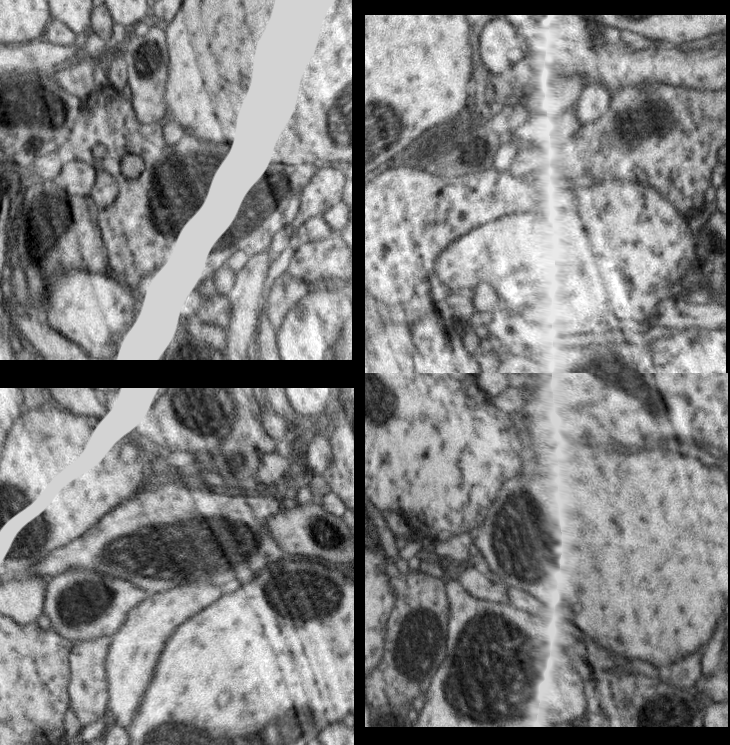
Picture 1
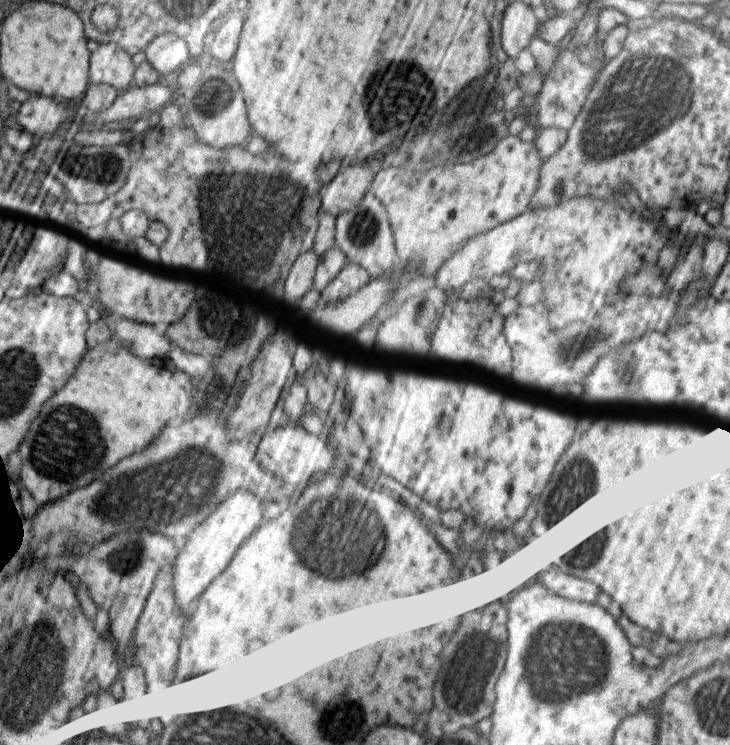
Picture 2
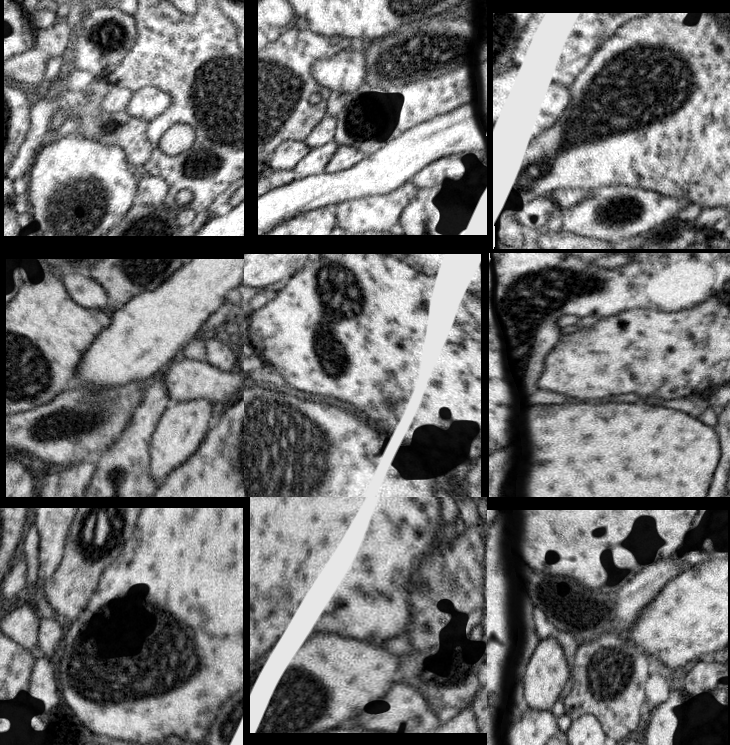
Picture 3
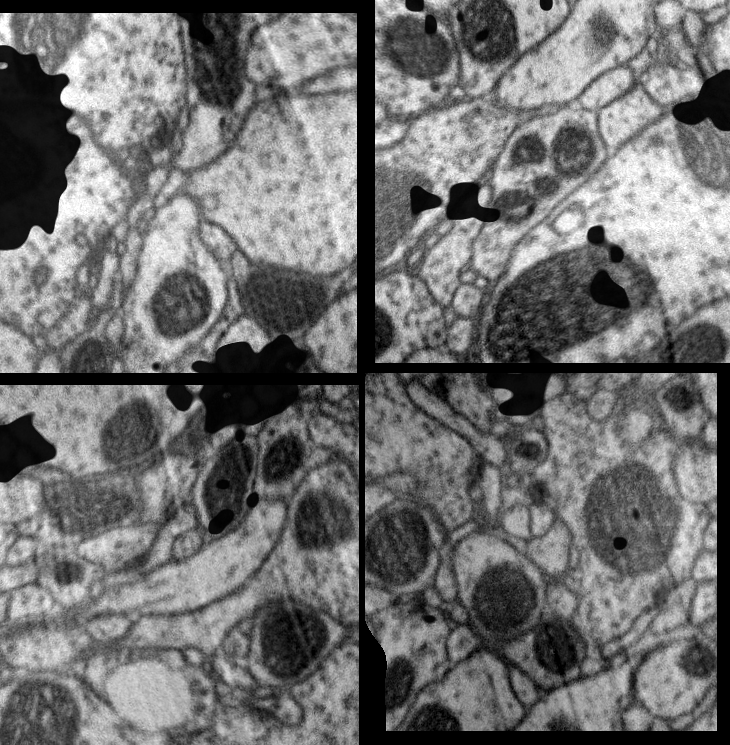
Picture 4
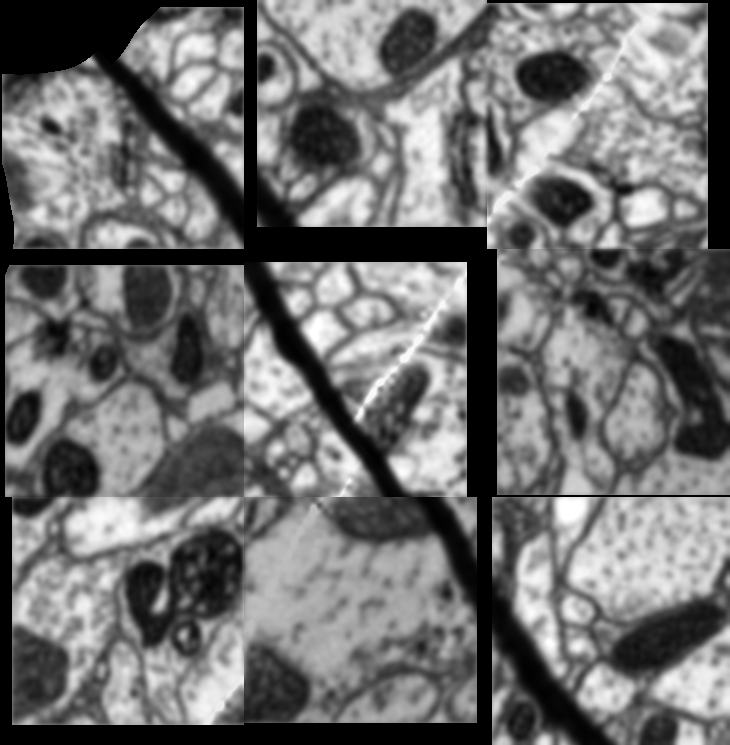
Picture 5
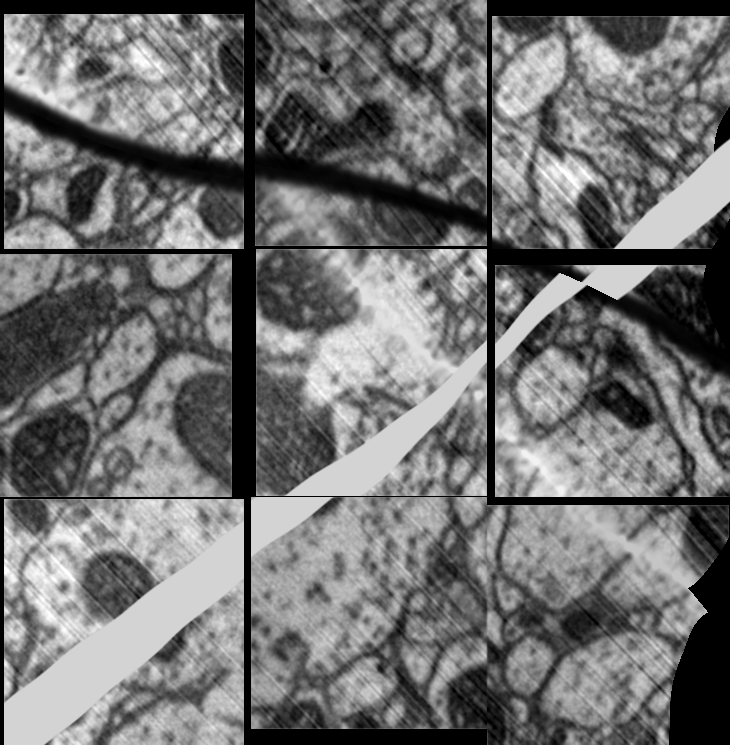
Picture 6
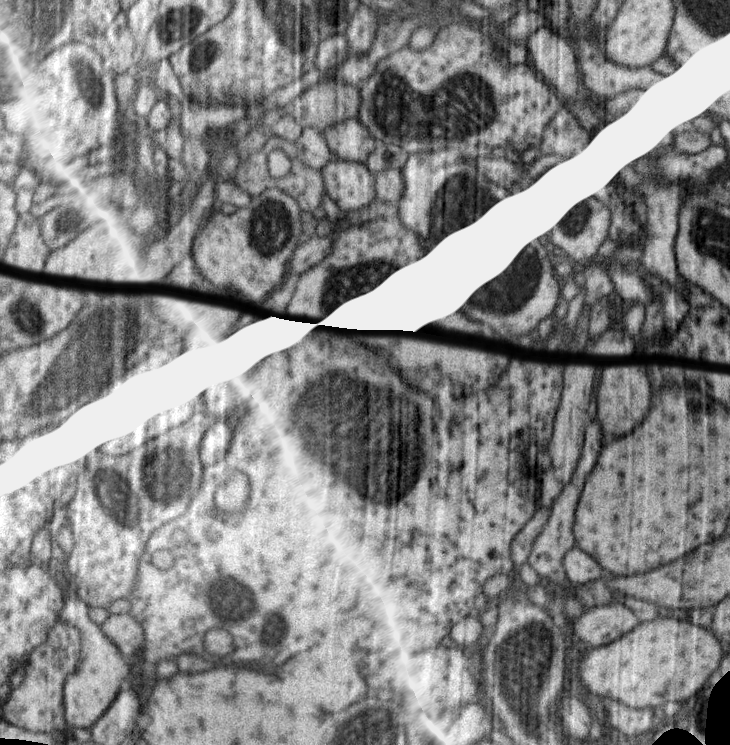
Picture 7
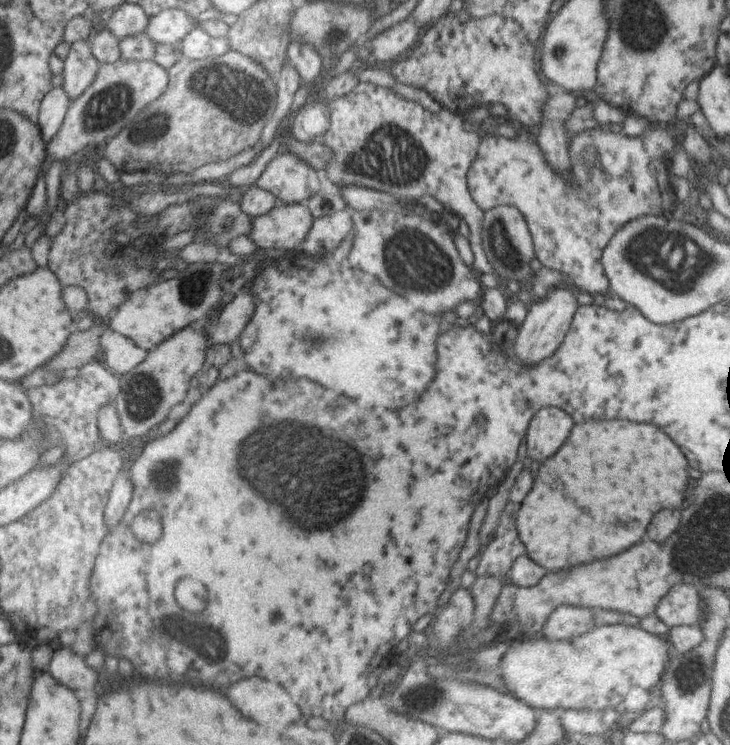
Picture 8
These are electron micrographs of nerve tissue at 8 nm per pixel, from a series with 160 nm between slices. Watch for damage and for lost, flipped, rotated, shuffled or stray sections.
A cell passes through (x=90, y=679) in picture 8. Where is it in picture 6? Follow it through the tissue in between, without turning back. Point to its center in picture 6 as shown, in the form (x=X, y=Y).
(x=13, y=634)

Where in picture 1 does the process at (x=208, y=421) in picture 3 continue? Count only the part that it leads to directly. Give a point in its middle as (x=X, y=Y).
(x=135, y=648)

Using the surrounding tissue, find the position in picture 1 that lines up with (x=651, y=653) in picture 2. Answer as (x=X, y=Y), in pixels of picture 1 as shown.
(x=590, y=656)

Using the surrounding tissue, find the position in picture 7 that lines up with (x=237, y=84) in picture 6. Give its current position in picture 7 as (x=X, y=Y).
(x=334, y=37)

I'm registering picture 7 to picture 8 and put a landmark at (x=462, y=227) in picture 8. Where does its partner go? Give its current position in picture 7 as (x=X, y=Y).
(x=518, y=184)

